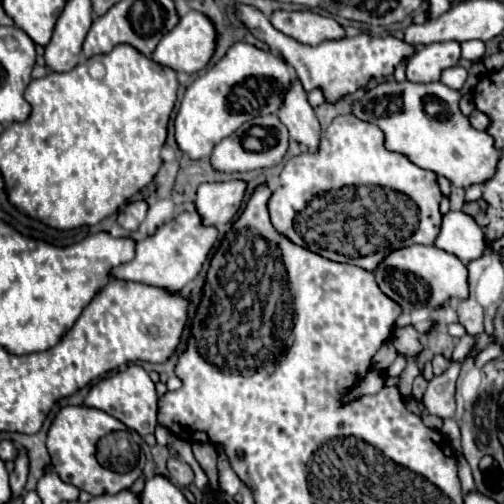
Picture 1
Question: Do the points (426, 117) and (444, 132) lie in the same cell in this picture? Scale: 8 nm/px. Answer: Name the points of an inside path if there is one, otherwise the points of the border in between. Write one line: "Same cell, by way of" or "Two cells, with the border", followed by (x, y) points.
Same cell, by way of (429, 133)

